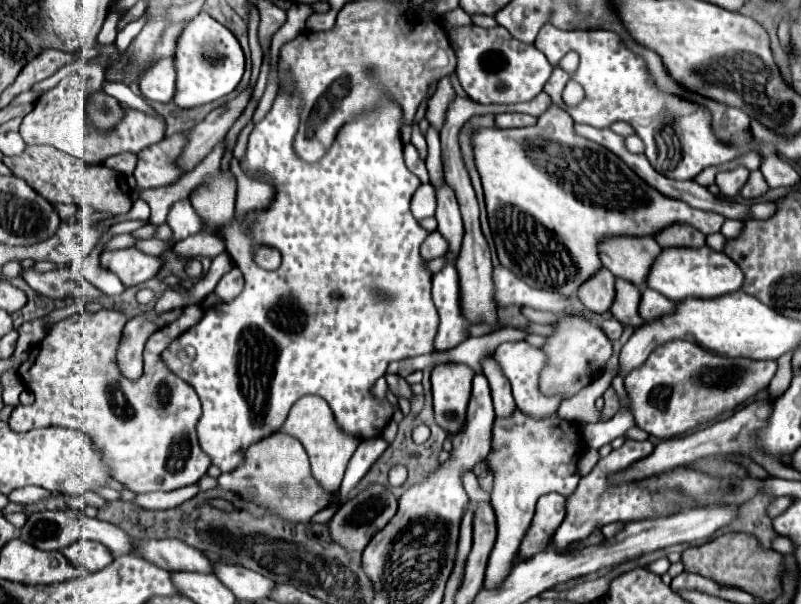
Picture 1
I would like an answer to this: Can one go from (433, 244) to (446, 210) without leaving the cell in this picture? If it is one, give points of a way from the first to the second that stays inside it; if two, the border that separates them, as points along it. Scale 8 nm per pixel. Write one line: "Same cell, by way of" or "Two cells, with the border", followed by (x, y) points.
Two cells, with the border (425, 261), (442, 257), (442, 255), (448, 252), (448, 242), (436, 230)

